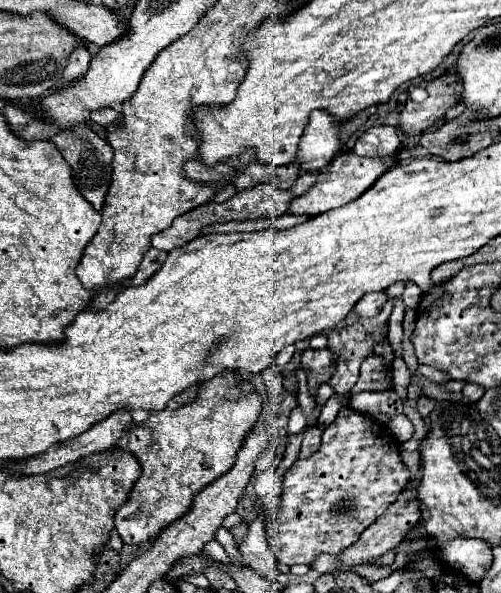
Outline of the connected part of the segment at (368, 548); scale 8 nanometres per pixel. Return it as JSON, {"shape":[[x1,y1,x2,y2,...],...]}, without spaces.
{"shape":[[420,473,416,475,416,479,404,489,404,493,388,507,388,511,374,523,370,525,356,543,352,543,350,547,346,547,344,551,340,551,336,555,338,563,344,565,344,567,352,567,352,565,364,565,364,563,370,563,370,561,376,561,378,557,382,557,386,551,394,549,402,539,404,535,418,523,420,519,420,509,418,509,418,501,416,501,416,485,420,481]]}

